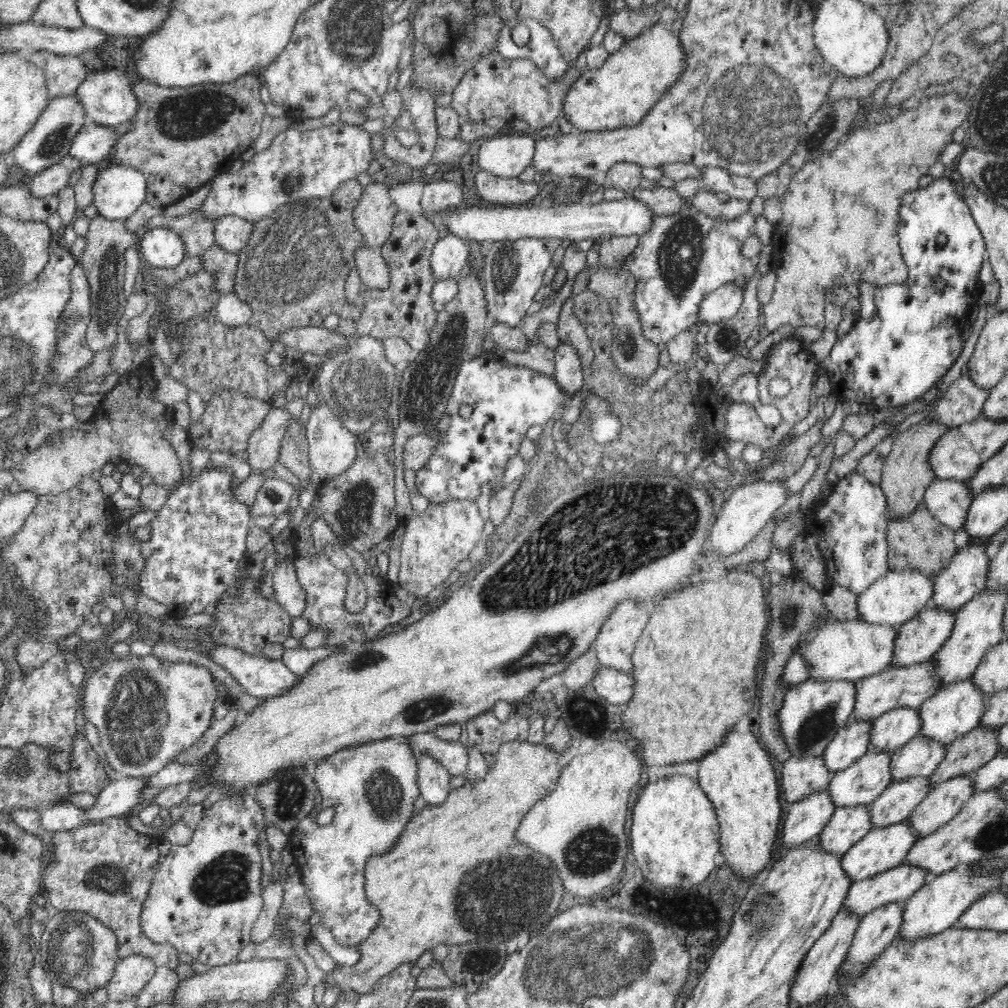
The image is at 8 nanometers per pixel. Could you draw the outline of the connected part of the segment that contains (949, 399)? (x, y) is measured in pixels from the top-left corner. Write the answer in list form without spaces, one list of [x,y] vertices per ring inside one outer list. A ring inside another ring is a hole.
[[[969,375],[961,376],[949,386],[929,417],[925,419],[939,422],[948,429],[972,422],[981,417],[988,393],[989,391],[975,386]]]

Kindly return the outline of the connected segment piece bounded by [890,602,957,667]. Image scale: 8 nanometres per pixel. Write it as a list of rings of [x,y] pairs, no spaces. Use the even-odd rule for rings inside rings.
[[[929,602],[922,613],[897,628],[890,667],[912,666],[931,660],[950,636],[956,613],[940,611]]]

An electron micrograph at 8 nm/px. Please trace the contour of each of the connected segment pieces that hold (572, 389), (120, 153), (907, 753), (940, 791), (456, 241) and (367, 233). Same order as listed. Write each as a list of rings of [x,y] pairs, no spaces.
[[[560,342],[555,351],[554,379],[563,394],[574,398],[584,384],[582,383],[582,363],[578,353],[569,344]]]
[[[246,74],[227,83],[204,83],[190,87],[160,87],[148,82],[134,85],[138,112],[131,119],[131,129],[118,137],[114,150],[114,164],[141,170],[147,178],[146,204],[162,210],[180,202],[198,187],[228,170],[232,161],[241,156],[259,138],[261,124],[266,116],[260,97],[264,86],[255,74]]]
[[[916,735],[890,755],[890,772],[893,780],[914,776],[930,776],[943,761],[945,745],[930,738]]]
[[[972,775],[940,782],[914,807],[906,825],[919,839],[928,837],[948,824],[974,792]]]
[[[448,233],[433,246],[430,262],[436,280],[456,278],[468,260],[466,239]]]
[[[380,180],[370,183],[363,188],[353,210],[354,223],[362,236],[362,244],[374,249],[380,249],[386,242],[398,214],[388,190],[388,186]]]

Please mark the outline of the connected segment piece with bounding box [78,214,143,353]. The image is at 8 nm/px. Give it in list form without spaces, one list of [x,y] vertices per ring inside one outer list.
[[[100,214],[90,220],[90,227],[85,234],[86,248],[79,258],[79,263],[86,273],[90,285],[91,319],[89,320],[85,337],[87,345],[93,353],[106,350],[116,342],[118,336],[118,324],[122,320],[127,297],[124,295],[124,253],[128,249],[136,248],[143,231],[129,232],[124,226],[124,221],[108,220],[100,217]]]

